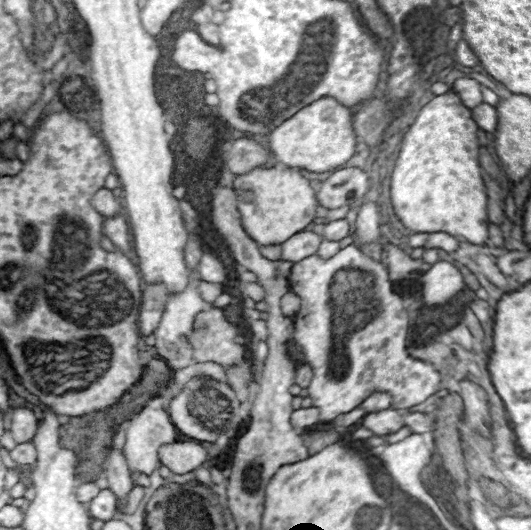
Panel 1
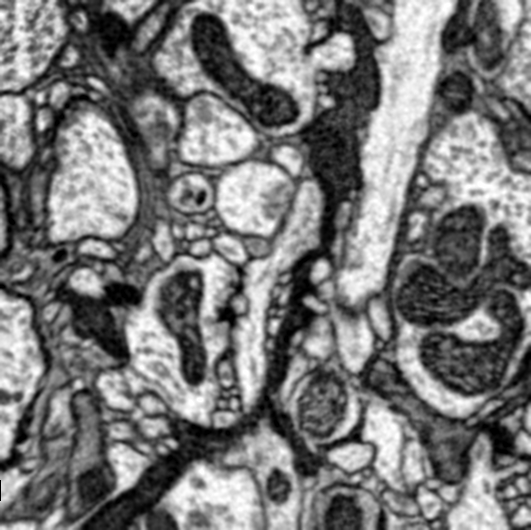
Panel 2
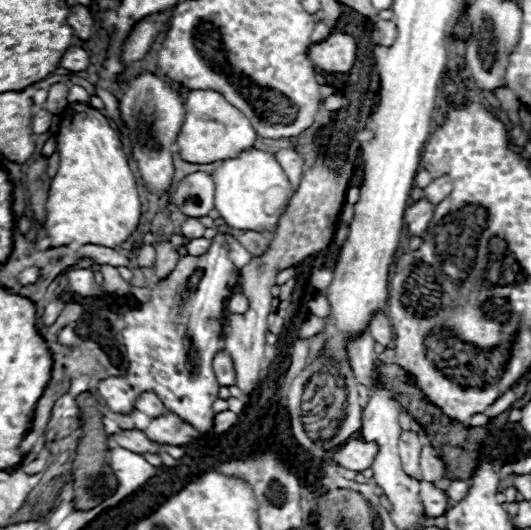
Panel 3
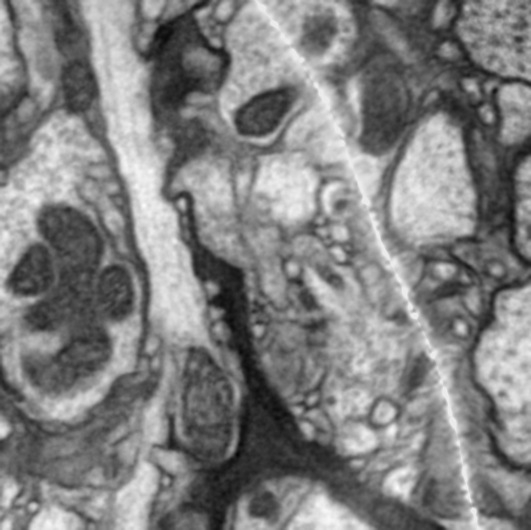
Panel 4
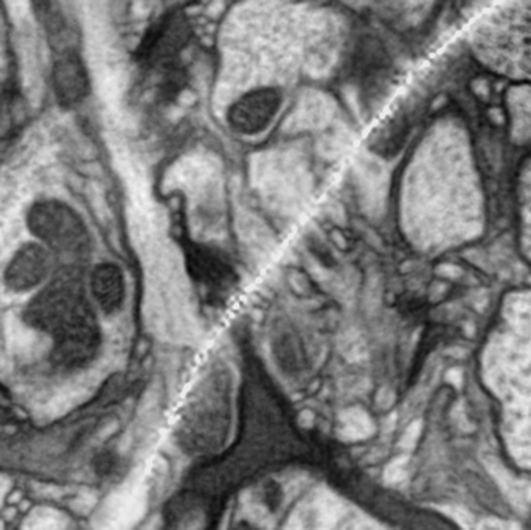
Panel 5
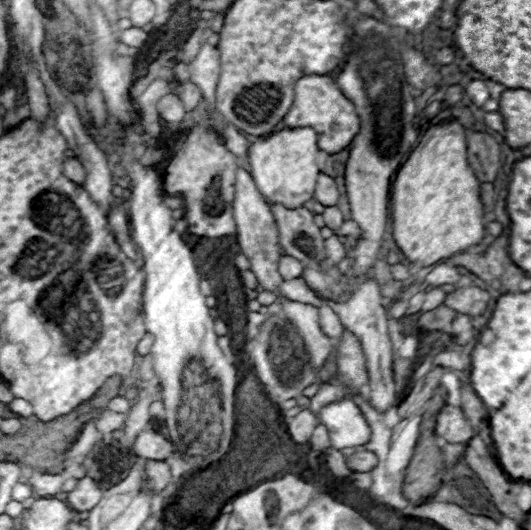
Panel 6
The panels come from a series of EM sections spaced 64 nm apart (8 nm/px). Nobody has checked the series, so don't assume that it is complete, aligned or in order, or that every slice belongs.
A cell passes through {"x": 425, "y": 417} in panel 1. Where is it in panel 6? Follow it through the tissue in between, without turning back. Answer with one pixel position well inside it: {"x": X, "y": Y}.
{"x": 361, "y": 462}

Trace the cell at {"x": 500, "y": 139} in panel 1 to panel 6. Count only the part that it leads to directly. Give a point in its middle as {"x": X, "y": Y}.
{"x": 527, "y": 116}

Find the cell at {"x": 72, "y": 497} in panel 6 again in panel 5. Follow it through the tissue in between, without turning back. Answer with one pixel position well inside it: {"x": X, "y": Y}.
{"x": 87, "y": 499}

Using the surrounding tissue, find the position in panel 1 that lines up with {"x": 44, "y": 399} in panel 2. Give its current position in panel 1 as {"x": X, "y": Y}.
{"x": 486, "y": 399}

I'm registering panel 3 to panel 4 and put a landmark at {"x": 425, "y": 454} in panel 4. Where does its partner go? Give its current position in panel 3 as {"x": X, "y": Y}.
{"x": 109, "y": 446}

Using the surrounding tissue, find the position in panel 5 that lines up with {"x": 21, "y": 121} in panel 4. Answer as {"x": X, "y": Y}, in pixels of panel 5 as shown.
{"x": 13, "y": 119}

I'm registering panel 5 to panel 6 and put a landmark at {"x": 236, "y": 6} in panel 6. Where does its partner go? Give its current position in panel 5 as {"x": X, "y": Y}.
{"x": 232, "y": 12}

